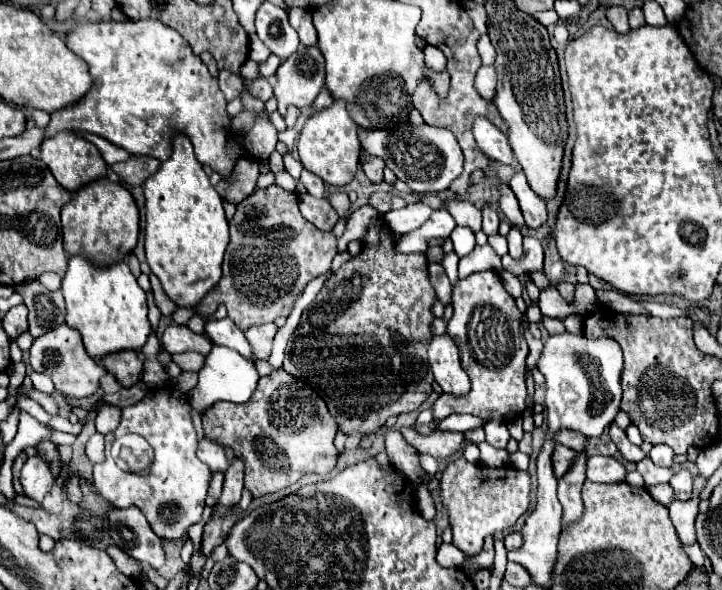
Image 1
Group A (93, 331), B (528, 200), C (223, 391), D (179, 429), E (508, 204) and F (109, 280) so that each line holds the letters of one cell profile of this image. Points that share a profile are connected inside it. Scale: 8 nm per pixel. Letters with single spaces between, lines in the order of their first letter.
A F
B
C
D
E

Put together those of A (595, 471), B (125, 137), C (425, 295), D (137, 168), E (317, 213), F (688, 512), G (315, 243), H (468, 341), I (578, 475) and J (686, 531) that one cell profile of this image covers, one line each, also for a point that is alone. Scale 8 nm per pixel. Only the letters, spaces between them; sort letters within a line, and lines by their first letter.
A
B
C
D
E
F J
G
H
I

